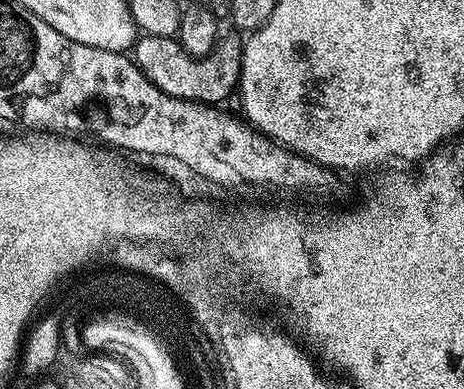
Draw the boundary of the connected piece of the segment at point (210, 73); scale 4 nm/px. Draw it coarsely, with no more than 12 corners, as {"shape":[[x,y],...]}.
{"shape":[[141,34],[133,63],[167,96],[224,103],[242,39],[192,58],[176,37]]}

